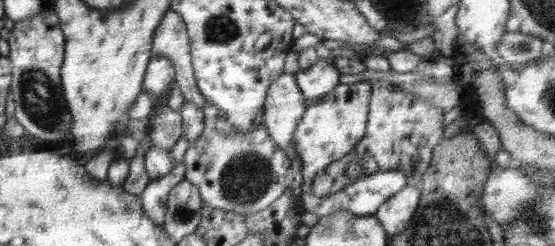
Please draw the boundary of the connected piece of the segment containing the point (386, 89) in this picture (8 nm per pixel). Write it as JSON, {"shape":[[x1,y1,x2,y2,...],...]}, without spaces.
{"shape":[[373,81,370,85,365,135,345,157,316,173,311,191,317,197,341,193,357,178,387,170,401,170,407,177,407,185,420,186,423,174,431,163,433,148,443,138,443,115,446,113,443,109,430,105,415,93,403,91,400,85,387,81]]}

